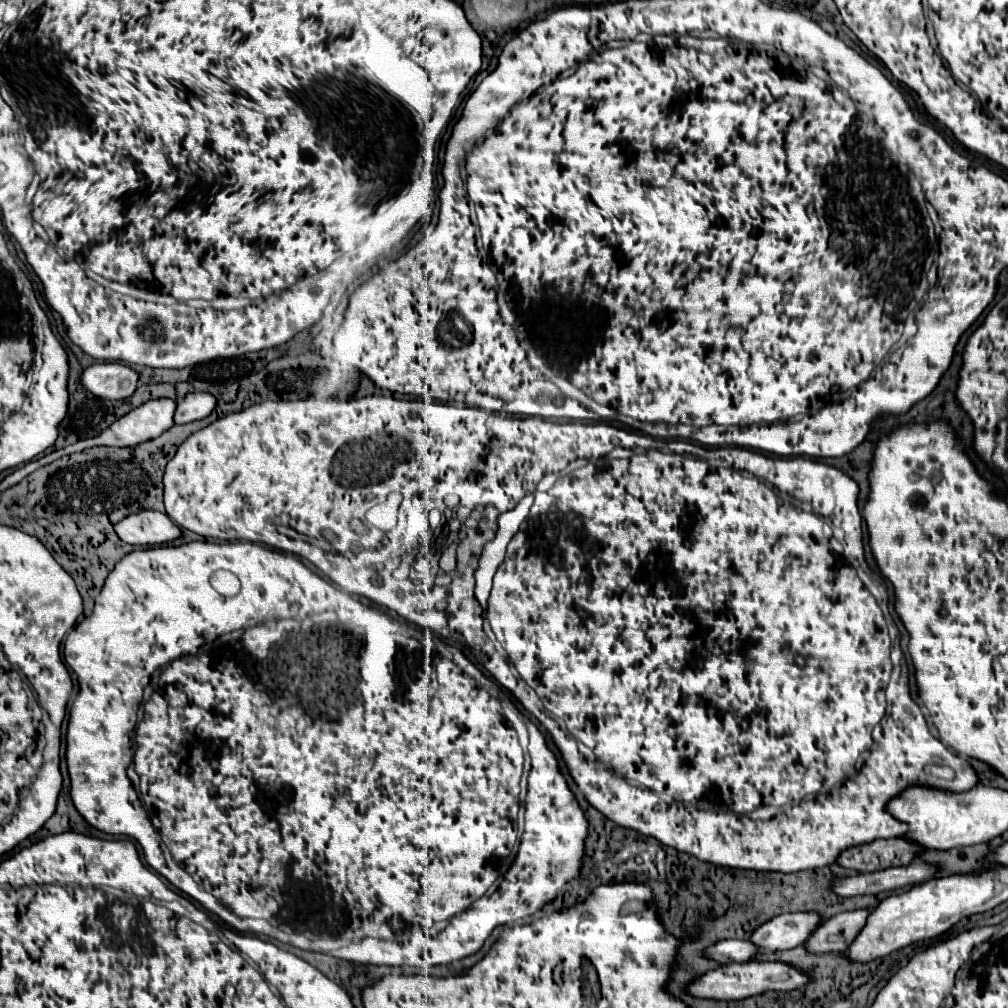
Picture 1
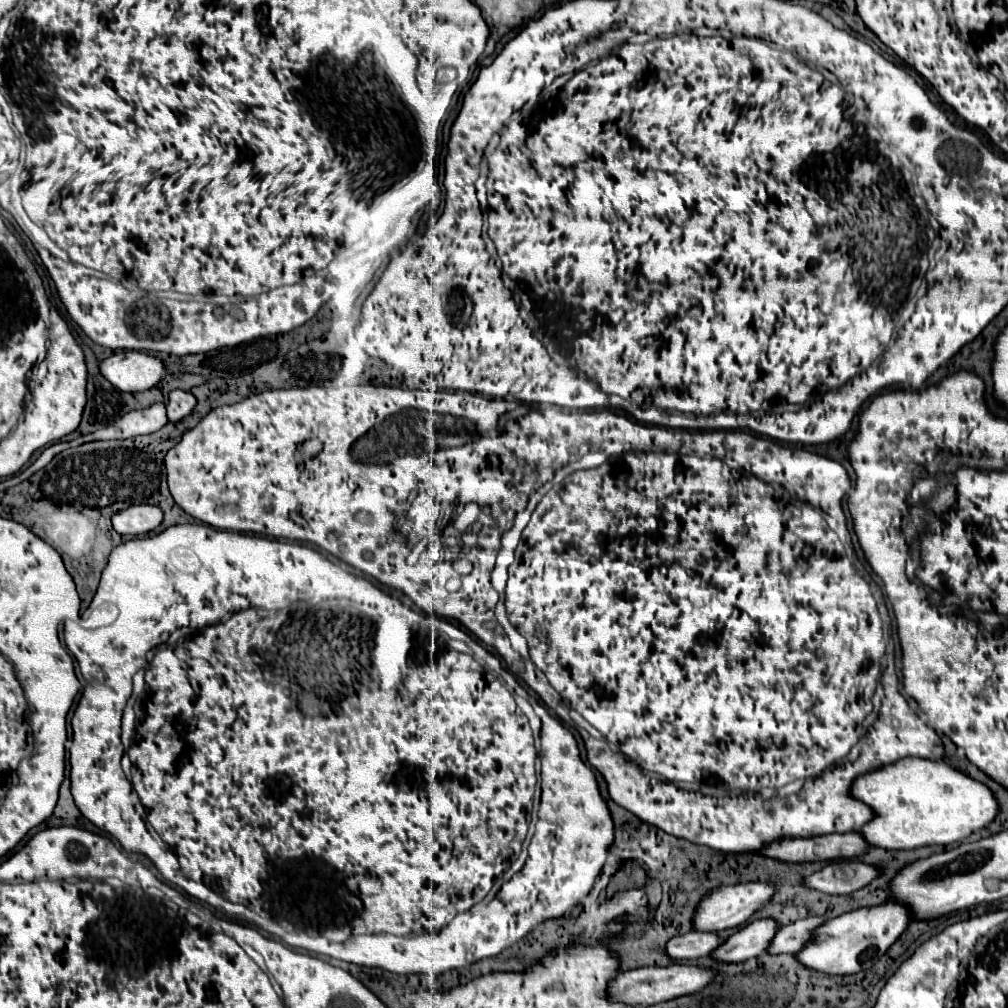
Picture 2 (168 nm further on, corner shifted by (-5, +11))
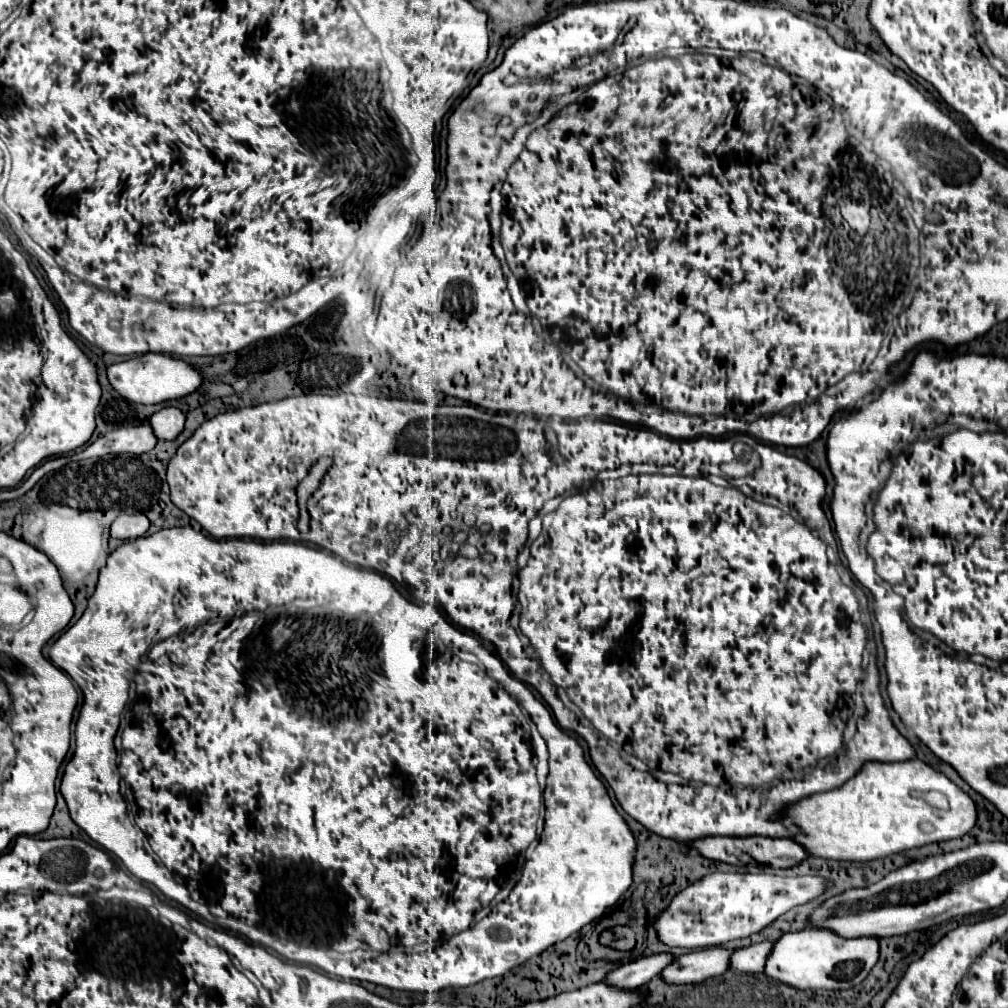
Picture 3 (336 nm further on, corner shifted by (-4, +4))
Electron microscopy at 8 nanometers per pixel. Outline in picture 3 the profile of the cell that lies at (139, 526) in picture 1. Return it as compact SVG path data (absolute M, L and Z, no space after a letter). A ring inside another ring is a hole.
M143 512L134 514L122 513L119 518L111 524L111 536L119 540L133 540L141 538L149 530L149 520Z

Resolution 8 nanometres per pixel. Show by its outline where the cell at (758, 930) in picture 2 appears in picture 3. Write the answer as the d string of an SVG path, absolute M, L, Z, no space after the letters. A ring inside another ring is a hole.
M707 948L677 956L667 968L663 968L661 978L667 984L695 984L711 976L723 974L727 970L727 956L731 950Z

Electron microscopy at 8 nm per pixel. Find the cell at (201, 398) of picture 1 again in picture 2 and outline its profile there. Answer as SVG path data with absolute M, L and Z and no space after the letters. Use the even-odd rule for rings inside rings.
M182 389L170 391L168 403L166 403L168 419L170 421L180 421L188 413L192 413L192 409L196 407L196 403L198 403L198 399L190 391L182 391Z

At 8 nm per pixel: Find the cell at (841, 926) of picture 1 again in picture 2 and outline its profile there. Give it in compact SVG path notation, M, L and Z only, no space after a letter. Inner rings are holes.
M806 917L792 925L784 925L776 933L768 953L798 953L808 941L812 941L812 933L820 925L824 925L824 917Z

